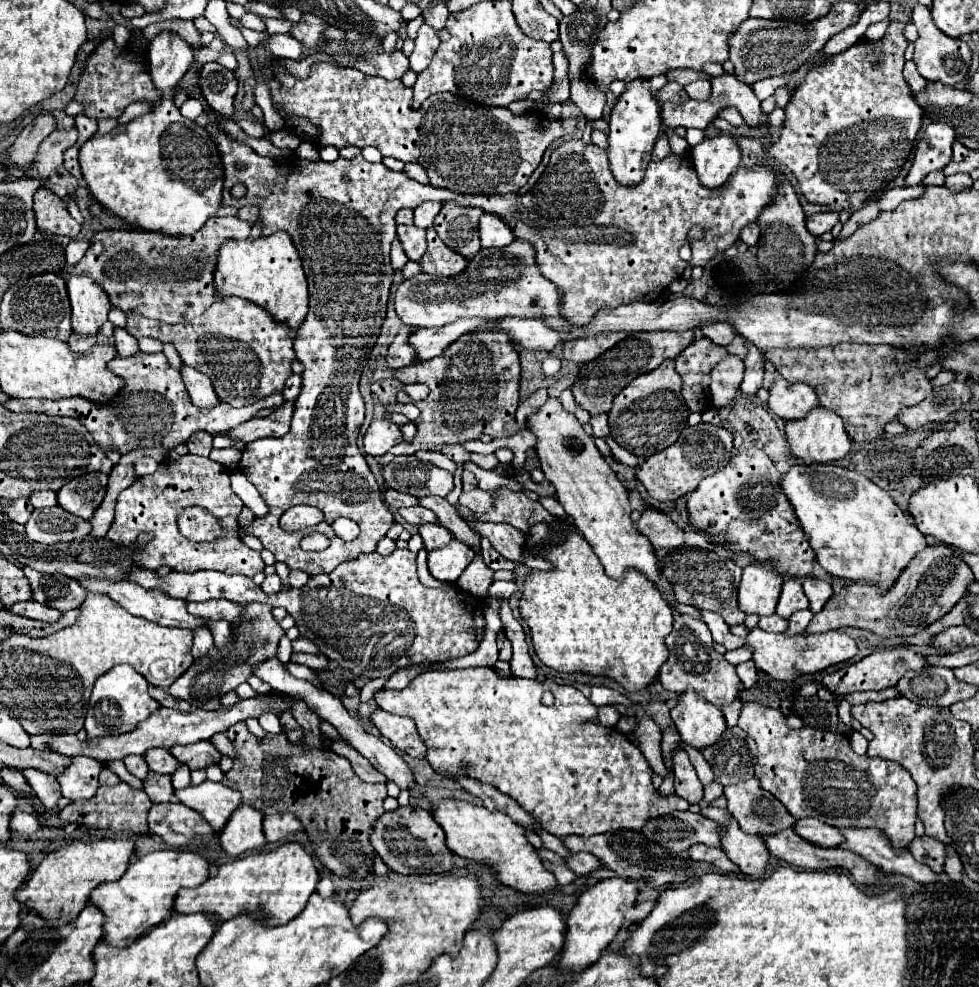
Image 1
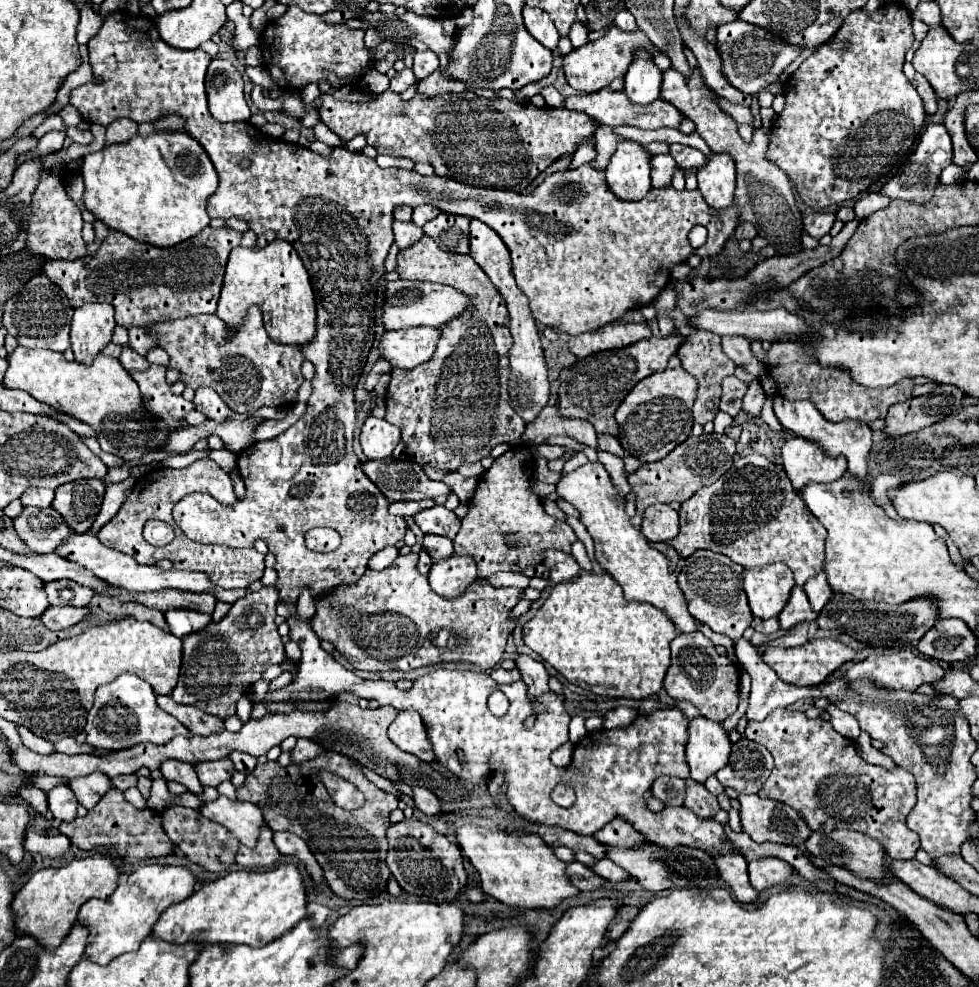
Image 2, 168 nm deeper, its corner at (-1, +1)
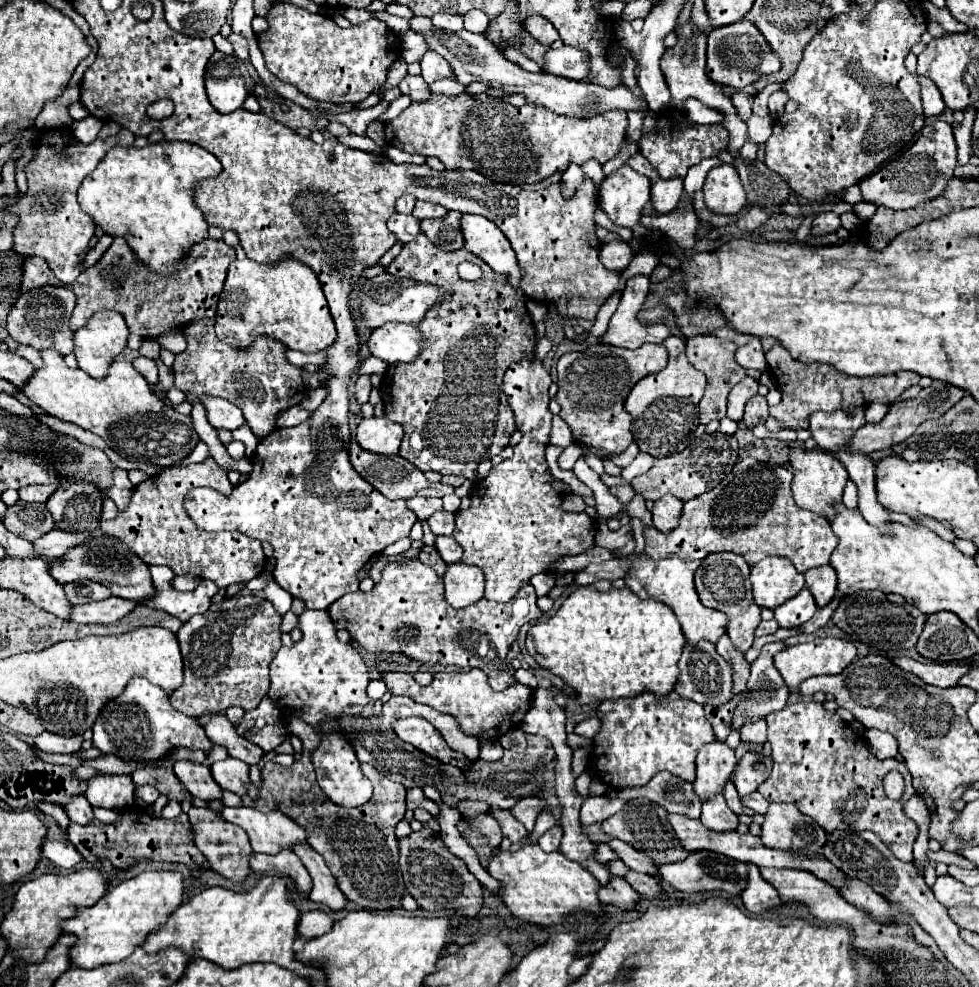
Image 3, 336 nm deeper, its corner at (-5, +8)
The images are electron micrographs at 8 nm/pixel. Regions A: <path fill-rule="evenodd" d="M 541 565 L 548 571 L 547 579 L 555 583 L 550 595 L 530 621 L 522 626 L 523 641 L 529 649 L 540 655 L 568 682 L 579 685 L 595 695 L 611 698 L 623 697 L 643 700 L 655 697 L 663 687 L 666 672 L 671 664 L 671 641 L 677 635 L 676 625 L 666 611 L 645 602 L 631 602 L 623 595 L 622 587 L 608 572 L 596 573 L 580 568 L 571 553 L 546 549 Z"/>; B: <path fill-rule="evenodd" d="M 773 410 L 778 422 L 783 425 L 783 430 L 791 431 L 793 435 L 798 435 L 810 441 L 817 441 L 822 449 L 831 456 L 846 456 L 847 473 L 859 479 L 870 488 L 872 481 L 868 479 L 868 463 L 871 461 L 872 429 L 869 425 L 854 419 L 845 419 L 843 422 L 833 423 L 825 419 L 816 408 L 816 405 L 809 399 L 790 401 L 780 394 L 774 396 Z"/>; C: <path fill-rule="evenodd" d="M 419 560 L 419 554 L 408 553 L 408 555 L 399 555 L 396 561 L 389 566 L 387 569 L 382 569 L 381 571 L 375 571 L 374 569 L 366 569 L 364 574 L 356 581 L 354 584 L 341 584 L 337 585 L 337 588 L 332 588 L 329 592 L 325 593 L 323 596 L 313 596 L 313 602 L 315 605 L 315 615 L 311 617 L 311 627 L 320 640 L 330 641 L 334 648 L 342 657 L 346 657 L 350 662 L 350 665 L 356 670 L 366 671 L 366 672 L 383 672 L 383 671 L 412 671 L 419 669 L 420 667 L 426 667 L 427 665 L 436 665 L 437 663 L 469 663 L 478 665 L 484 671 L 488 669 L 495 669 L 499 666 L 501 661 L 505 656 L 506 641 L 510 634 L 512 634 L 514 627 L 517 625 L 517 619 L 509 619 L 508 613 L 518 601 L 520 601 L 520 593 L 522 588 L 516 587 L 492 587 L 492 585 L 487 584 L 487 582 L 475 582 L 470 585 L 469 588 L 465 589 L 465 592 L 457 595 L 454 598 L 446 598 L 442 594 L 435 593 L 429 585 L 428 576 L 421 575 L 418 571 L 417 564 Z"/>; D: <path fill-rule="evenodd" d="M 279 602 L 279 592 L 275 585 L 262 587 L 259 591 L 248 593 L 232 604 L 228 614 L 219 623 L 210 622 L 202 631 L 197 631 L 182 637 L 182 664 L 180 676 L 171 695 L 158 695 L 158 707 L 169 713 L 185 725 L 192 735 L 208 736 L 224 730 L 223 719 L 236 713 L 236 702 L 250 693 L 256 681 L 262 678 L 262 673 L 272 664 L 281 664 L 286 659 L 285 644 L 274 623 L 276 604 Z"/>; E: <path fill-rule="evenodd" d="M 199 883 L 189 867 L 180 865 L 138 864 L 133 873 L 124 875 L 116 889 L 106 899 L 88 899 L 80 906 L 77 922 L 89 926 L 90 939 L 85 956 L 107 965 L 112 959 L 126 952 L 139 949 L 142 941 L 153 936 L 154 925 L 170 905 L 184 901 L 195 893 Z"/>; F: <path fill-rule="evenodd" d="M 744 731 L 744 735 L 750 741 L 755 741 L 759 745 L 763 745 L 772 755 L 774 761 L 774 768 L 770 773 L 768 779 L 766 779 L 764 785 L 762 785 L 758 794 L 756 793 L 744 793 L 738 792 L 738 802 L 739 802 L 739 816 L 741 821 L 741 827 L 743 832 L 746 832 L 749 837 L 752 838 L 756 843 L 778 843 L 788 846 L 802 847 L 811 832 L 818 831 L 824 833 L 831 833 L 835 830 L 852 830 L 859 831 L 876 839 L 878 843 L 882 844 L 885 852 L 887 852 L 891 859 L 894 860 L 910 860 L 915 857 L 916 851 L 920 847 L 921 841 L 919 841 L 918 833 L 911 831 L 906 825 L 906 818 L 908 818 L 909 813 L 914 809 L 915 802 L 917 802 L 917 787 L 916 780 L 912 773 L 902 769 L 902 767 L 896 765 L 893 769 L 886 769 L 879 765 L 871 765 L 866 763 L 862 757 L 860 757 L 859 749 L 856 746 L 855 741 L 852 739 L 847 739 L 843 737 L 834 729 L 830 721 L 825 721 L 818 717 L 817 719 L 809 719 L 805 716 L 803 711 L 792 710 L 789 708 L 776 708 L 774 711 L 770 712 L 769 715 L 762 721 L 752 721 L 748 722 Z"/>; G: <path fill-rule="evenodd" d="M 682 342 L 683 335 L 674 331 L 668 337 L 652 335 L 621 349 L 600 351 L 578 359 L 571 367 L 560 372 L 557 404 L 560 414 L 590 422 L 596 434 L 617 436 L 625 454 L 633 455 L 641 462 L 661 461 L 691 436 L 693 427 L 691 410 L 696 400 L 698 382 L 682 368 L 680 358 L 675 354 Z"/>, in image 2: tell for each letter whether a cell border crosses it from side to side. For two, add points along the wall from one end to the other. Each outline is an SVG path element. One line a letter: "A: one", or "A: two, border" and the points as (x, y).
A: two, border (582, 569), (574, 578), (555, 583)
B: one
C: one
D: two, border (171, 695), (178, 703), (191, 704), (222, 719)
E: one
F: two, border (758, 794), (774, 798), (793, 808), (811, 831)
G: two, border (674, 353), (661, 371), (642, 378), (621, 400), (614, 412), (617, 436)

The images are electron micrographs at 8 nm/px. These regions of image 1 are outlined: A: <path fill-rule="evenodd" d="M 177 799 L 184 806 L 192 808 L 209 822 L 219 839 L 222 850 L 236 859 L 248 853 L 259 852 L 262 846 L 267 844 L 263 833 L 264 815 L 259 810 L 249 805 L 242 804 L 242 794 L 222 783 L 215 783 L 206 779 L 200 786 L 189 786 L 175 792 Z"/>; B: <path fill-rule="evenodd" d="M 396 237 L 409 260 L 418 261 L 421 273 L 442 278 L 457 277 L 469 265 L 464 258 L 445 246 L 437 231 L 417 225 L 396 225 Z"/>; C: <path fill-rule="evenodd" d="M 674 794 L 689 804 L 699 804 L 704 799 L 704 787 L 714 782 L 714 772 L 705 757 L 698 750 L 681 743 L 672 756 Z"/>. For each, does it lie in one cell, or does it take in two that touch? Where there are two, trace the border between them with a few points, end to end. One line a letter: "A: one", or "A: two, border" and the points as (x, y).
A: two, border (241, 803), (227, 820), (224, 828), (217, 834)
B: two, border (426, 229), (426, 247), (418, 261)
C: two, border (682, 746), (693, 767), (703, 787)

